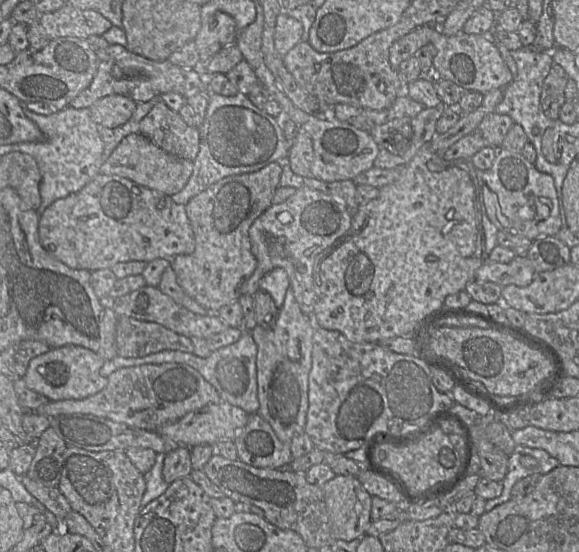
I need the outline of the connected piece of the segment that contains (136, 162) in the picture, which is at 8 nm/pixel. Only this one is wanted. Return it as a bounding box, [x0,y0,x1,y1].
[100,132,193,197]

